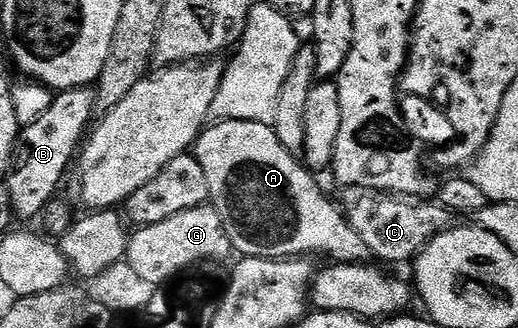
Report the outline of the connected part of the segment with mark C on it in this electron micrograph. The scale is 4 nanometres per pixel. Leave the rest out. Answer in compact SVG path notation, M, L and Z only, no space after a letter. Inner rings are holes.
M368 190L358 191L349 200L347 219L349 224L367 242L367 250L374 261L385 264L405 264L416 261L418 254L438 234L454 227L454 213L439 202L418 202L404 196L391 196ZM433 203L433 204L429 204ZM385 263L385 264L384 264Z

